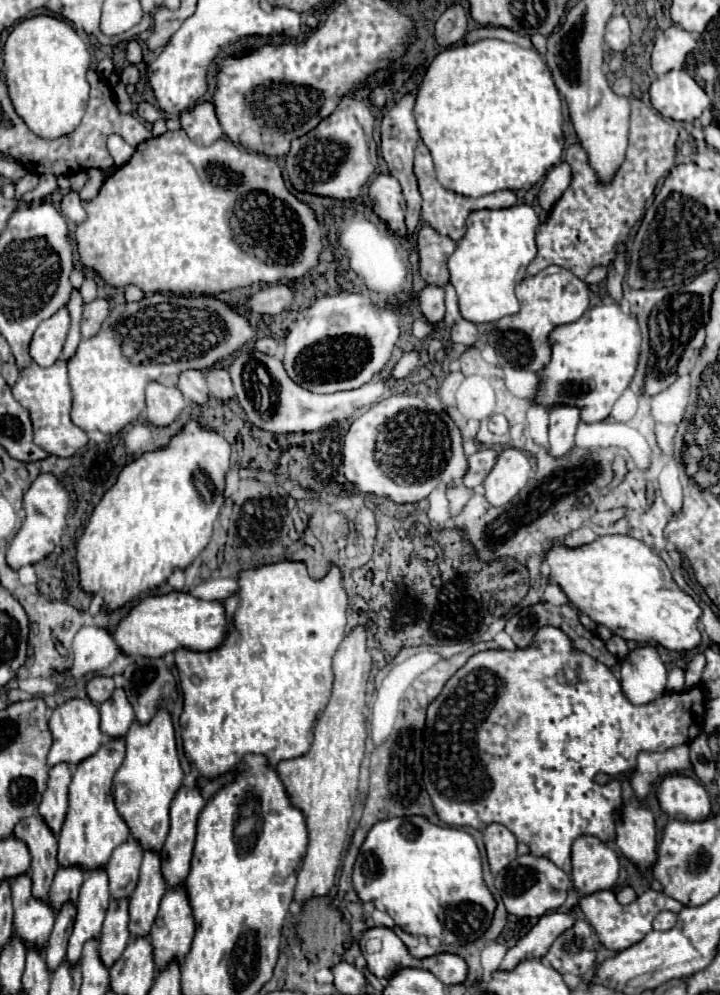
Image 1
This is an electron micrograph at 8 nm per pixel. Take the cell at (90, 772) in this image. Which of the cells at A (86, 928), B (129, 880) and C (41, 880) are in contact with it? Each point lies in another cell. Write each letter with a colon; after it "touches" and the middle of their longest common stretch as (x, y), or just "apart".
A: touches (95, 867)
B: touches (114, 849)
C: touches (57, 851)

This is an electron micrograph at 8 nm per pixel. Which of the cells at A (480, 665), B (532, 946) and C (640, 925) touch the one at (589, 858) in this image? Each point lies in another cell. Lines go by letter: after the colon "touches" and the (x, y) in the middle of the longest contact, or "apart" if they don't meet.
A: touches (584, 835)
B: apart
C: touches (595, 891)

